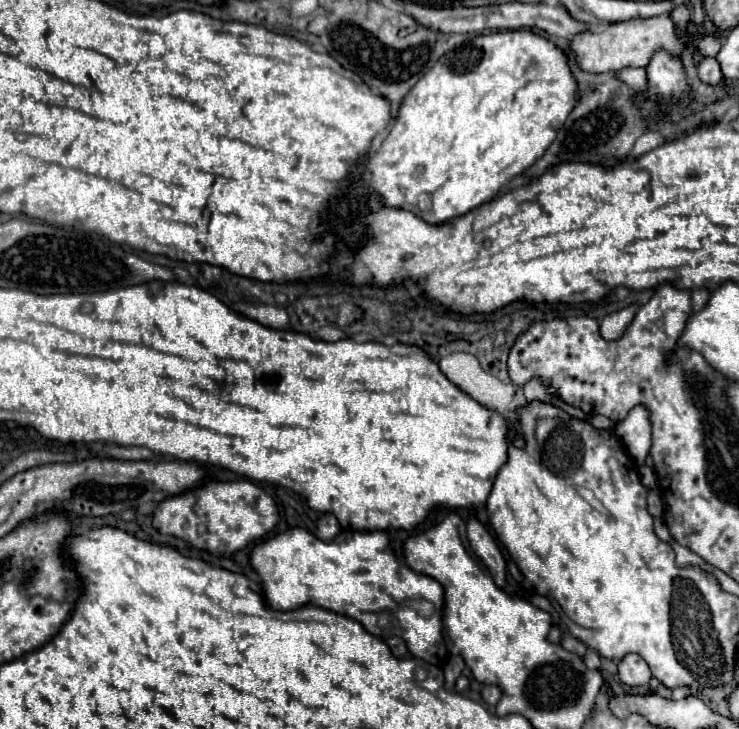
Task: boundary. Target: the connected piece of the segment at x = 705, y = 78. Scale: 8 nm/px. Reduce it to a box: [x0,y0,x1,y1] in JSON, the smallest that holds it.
[698,58,722,84]

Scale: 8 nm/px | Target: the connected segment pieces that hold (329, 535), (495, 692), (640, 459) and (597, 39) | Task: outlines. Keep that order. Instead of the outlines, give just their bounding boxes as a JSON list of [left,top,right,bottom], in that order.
[[314,514,340,542],[480,686,500,710],[616,406,652,466],[570,14,688,72]]

